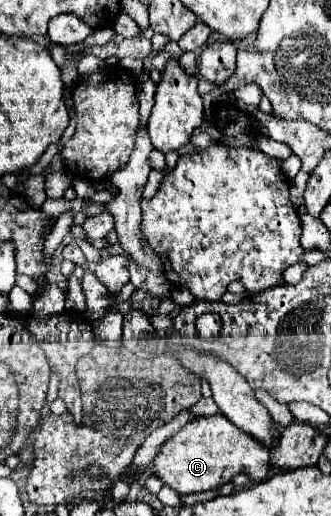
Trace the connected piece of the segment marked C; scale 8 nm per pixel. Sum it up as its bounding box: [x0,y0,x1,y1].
[153,414,269,494]

